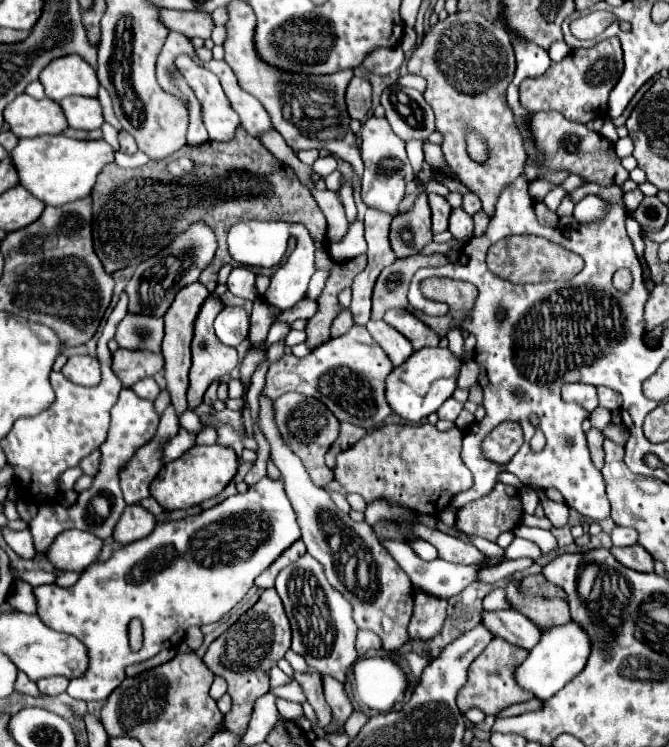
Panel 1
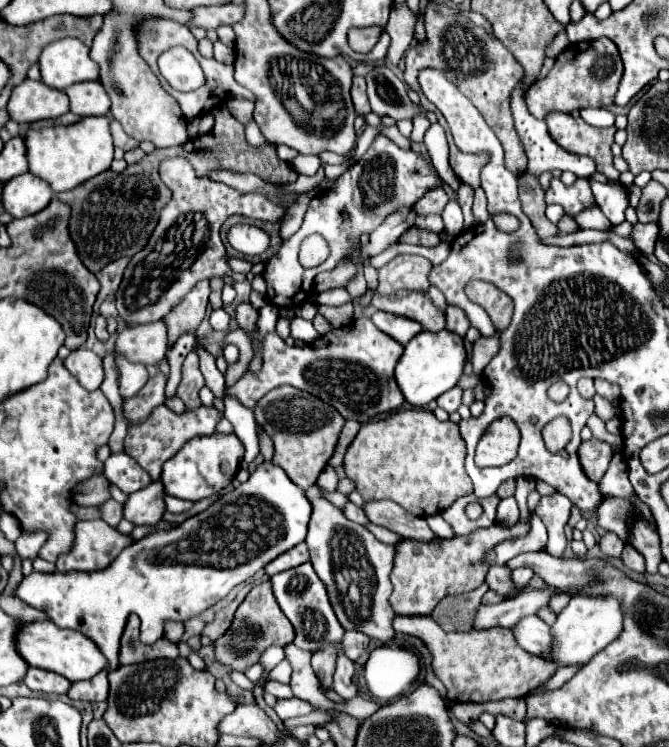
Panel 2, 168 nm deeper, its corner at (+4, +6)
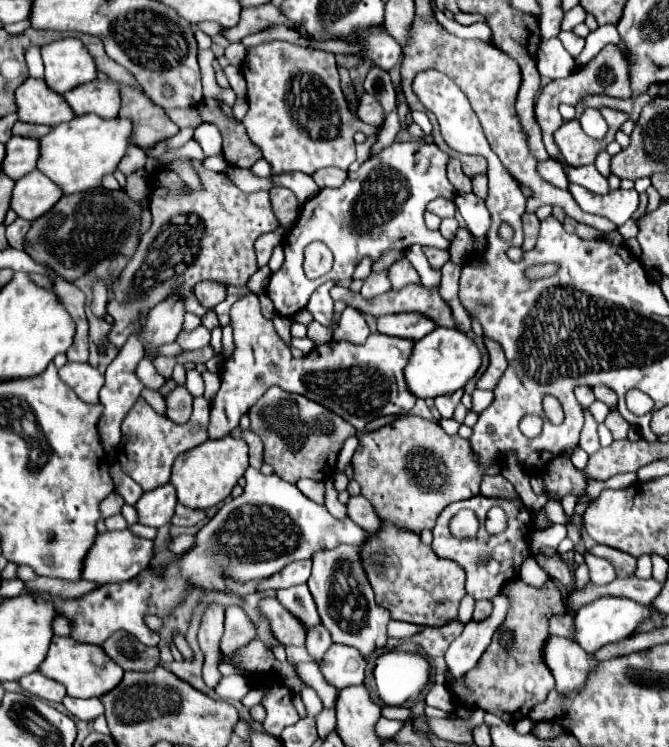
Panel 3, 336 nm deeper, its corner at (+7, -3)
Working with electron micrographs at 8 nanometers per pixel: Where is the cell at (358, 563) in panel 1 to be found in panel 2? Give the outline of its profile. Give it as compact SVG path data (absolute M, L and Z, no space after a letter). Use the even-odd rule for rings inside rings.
M310 486L306 494L314 508L306 544L310 548L312 566L328 590L338 622L344 626L344 630L358 630L384 644L390 642L394 638L394 610L388 602L392 594L390 572L394 562L394 546L376 540L364 526L350 522L340 508L332 506L320 496L316 486Z

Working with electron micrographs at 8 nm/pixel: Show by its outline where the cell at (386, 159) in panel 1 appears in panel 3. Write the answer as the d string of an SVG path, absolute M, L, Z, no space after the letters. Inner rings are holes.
M409 141L409 143L393 143L389 145L387 149L383 149L379 155L367 159L359 171L355 173L349 173L345 183L337 189L321 189L315 197L311 197L303 209L301 209L301 215L295 223L295 227L289 231L287 239L285 239L285 261L281 265L279 271L275 271L269 279L269 285L267 285L267 295L271 297L273 305L275 305L275 311L281 315L281 317L295 317L301 309L305 309L311 293L325 281L329 279L349 279L357 267L357 263L361 261L361 257L369 255L373 261L377 261L377 257L381 255L381 251L385 249L407 249L409 245L413 243L419 243L419 245L429 245L429 247L435 247L435 249L449 249L449 241L445 237L441 237L437 231L429 231L423 223L423 213L425 213L425 207L429 201L437 199L437 197L449 197L451 201L455 201L457 209L461 209L461 215L465 219L465 223L469 225L467 229L475 235L475 237L483 237L485 231L489 229L489 211L485 207L485 203L481 199L477 199L475 195L465 195L461 191L457 191L447 175L445 175L445 165L447 165L449 157L435 145L435 143L427 143L427 141ZM311 241L321 241L325 243L333 255L335 255L335 263L333 263L333 269L329 271L329 275L321 277L321 279L315 279L315 281L309 281L307 277L303 277L303 249L305 245L309 245Z

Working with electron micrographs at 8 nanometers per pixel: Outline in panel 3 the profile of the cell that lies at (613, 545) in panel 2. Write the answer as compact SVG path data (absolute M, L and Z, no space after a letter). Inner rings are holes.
M585 555L585 563L589 567L589 575L591 575L593 583L603 585L603 583L609 583L615 579L615 567L605 557Z

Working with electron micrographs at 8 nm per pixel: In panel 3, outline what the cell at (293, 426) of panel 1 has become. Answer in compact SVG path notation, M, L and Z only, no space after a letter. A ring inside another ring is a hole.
M271 387L249 411L251 431L257 433L265 445L265 463L275 467L275 475L289 483L297 483L307 477L313 481L325 481L335 471L337 453L343 441L355 435L355 429L345 423L333 411L313 403L303 395L287 393L279 387Z

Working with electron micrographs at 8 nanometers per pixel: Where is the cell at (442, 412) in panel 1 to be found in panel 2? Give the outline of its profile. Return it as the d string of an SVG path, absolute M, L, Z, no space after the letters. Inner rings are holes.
M454 386L454 388L450 388L448 392L444 392L442 396L438 396L438 406L440 408L444 408L448 414L450 412L456 412L458 408L460 408L460 404L462 404L462 390L458 388L458 386Z

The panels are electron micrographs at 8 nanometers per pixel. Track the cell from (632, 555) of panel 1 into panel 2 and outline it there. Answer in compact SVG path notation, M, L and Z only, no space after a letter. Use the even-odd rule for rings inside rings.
M626 544L626 546L624 546L622 562L624 562L630 570L634 570L634 572L644 572L644 558L638 554L638 550L636 550L632 544Z

